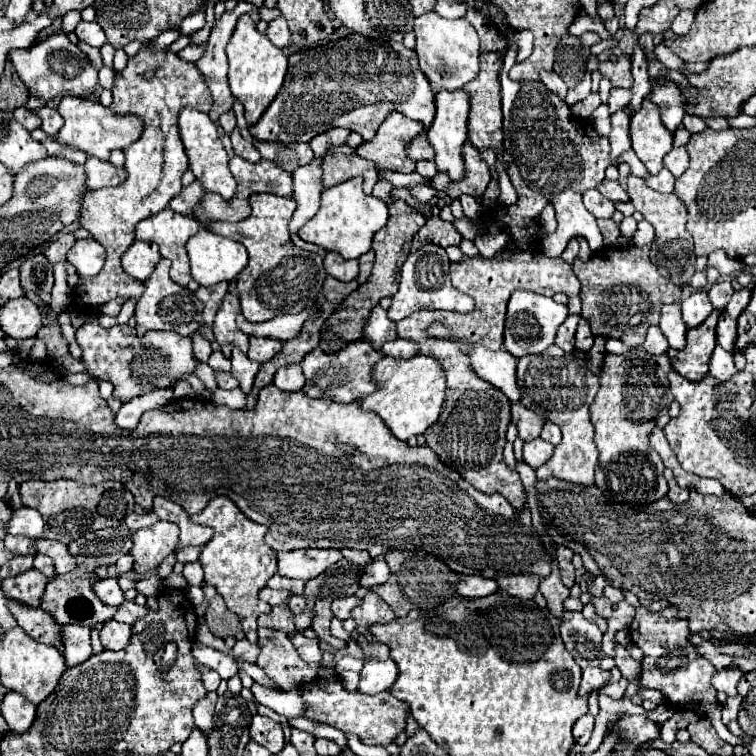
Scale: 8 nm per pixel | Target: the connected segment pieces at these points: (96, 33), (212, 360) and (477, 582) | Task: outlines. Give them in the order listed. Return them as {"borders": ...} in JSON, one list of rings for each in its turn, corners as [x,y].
{"borders":[[[[81,21],[81,23],[77,25],[75,33],[77,33],[79,41],[83,41],[83,43],[87,43],[87,45],[91,45],[91,47],[97,47],[97,49],[101,49],[101,47],[107,43],[107,37],[103,35],[103,29],[101,29],[99,23],[95,23],[95,21],[93,21],[93,23]]],[[[213,351],[207,363],[213,371],[229,371],[231,369],[231,361],[221,351]]],[[[471,575],[471,577],[461,577],[457,583],[457,593],[467,599],[475,597],[485,597],[497,591],[497,583],[491,579],[483,579],[481,575]]]]}

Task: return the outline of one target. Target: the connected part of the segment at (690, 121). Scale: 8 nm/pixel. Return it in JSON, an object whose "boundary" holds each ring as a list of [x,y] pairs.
{"boundary":[[[687,115],[687,117],[683,119],[683,125],[685,125],[685,129],[687,129],[689,133],[699,133],[699,131],[703,131],[703,129],[707,127],[701,117],[691,117],[691,115]]]}

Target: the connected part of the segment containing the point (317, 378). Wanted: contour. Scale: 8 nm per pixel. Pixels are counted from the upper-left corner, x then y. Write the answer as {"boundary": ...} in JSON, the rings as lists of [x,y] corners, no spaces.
{"boundary":[[[367,341],[347,343],[343,349],[339,349],[335,353],[327,353],[321,347],[317,347],[301,363],[303,373],[307,377],[303,391],[309,397],[329,397],[329,399],[335,399],[341,403],[349,403],[349,401],[355,401],[359,397],[367,397],[379,389],[377,383],[373,381],[371,371],[381,357],[383,355],[379,351],[375,351],[371,347],[371,343],[367,343]]]}

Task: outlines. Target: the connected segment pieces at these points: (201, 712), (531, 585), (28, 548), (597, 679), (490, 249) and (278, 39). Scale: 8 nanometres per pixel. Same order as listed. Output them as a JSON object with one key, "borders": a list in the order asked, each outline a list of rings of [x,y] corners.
{"borders":[[[[207,693],[203,699],[199,699],[193,707],[193,717],[195,717],[195,727],[209,737],[213,729],[213,713],[215,713],[215,703],[217,703],[217,693]]],[[[507,575],[497,583],[501,591],[511,593],[511,597],[517,597],[517,599],[533,599],[535,593],[539,591],[537,575]]],[[[7,535],[5,537],[5,547],[15,553],[15,555],[35,555],[35,539],[23,537],[23,535]]],[[[587,667],[583,669],[583,679],[581,679],[581,687],[579,687],[579,695],[589,695],[597,689],[601,689],[603,685],[607,685],[611,673],[601,669],[601,667]]],[[[506,233],[502,234],[478,234],[474,240],[479,253],[483,257],[493,257],[499,250],[501,250],[507,243],[510,237]]],[[[283,17],[273,19],[273,21],[267,25],[265,35],[267,35],[267,39],[269,39],[273,45],[277,45],[277,47],[281,47],[281,49],[289,47],[289,27],[287,27],[287,21],[285,21]]]]}

